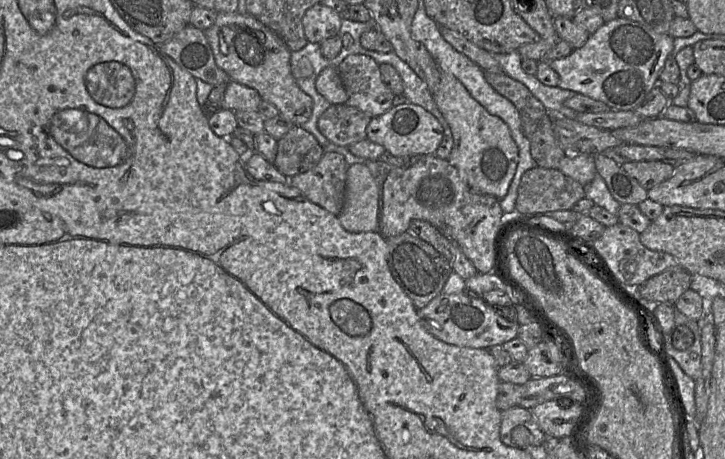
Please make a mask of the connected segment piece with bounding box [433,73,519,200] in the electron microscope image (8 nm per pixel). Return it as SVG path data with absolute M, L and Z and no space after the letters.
M441 73L434 101L447 121L453 136L453 147L448 158L467 185L475 192L501 200L508 192L519 161L518 147L509 127L497 116L490 114L453 75Z

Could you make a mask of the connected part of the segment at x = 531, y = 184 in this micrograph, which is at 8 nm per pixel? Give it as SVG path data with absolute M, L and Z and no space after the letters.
M534 167L521 177L515 209L524 215L571 210L585 197L584 187L558 169Z

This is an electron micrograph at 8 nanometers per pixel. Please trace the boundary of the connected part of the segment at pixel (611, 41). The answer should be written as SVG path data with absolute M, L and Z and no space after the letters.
M623 17L605 22L580 48L574 49L570 55L549 62L550 67L559 75L558 87L583 94L601 101L612 110L634 110L659 82L659 74L667 58L672 55L674 38L669 34L661 34L647 26Z

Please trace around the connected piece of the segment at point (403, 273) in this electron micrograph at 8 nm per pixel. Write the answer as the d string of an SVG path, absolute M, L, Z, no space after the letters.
M409 231L385 239L388 247L388 265L393 278L417 310L424 308L432 299L443 293L443 287L453 273L451 262L428 242Z

